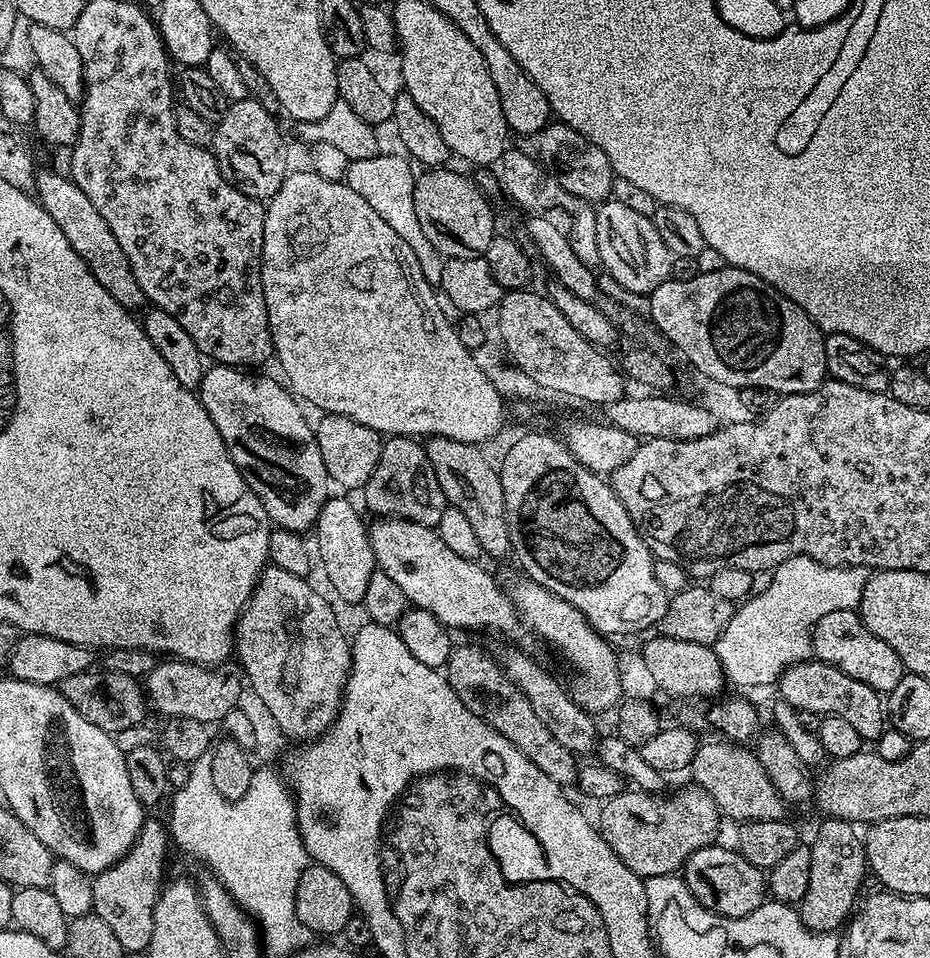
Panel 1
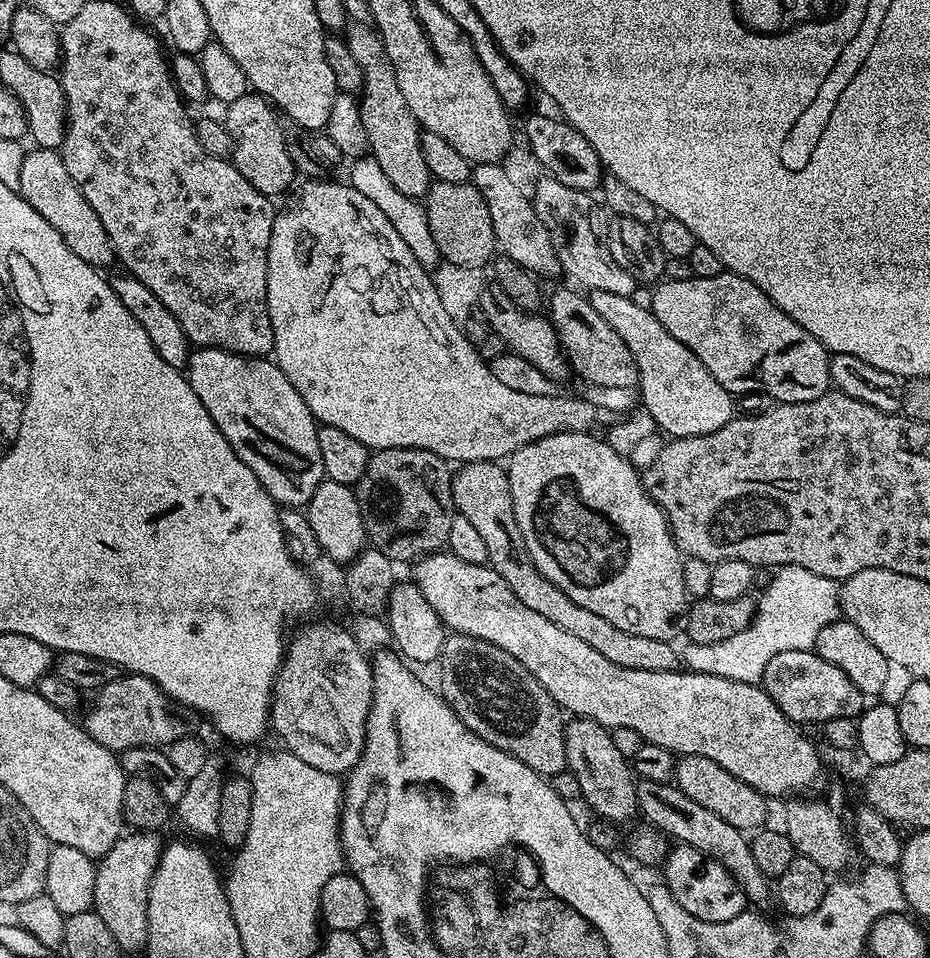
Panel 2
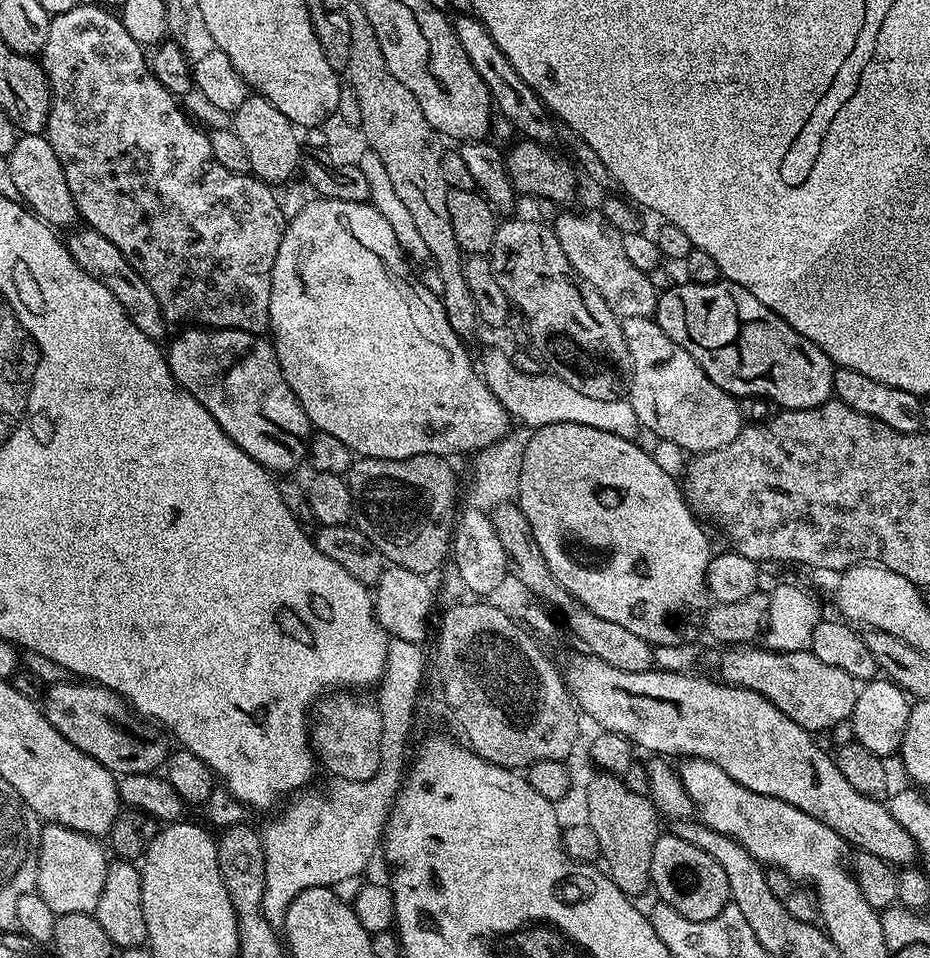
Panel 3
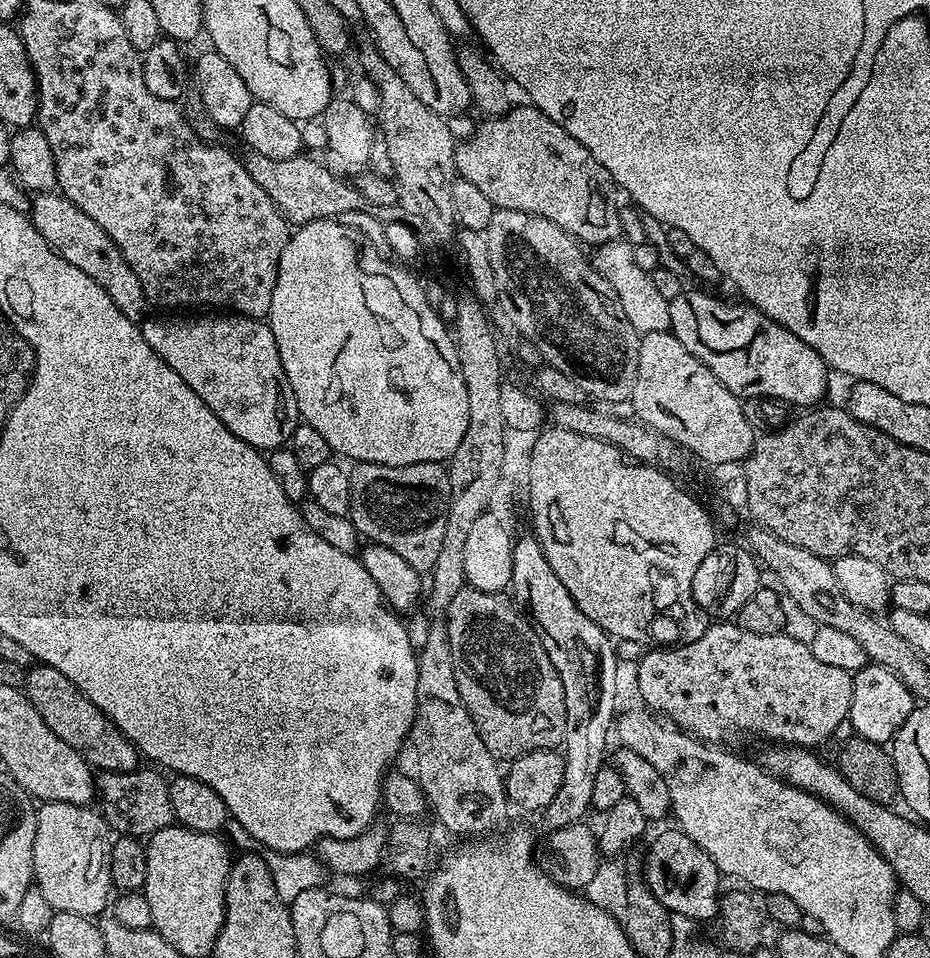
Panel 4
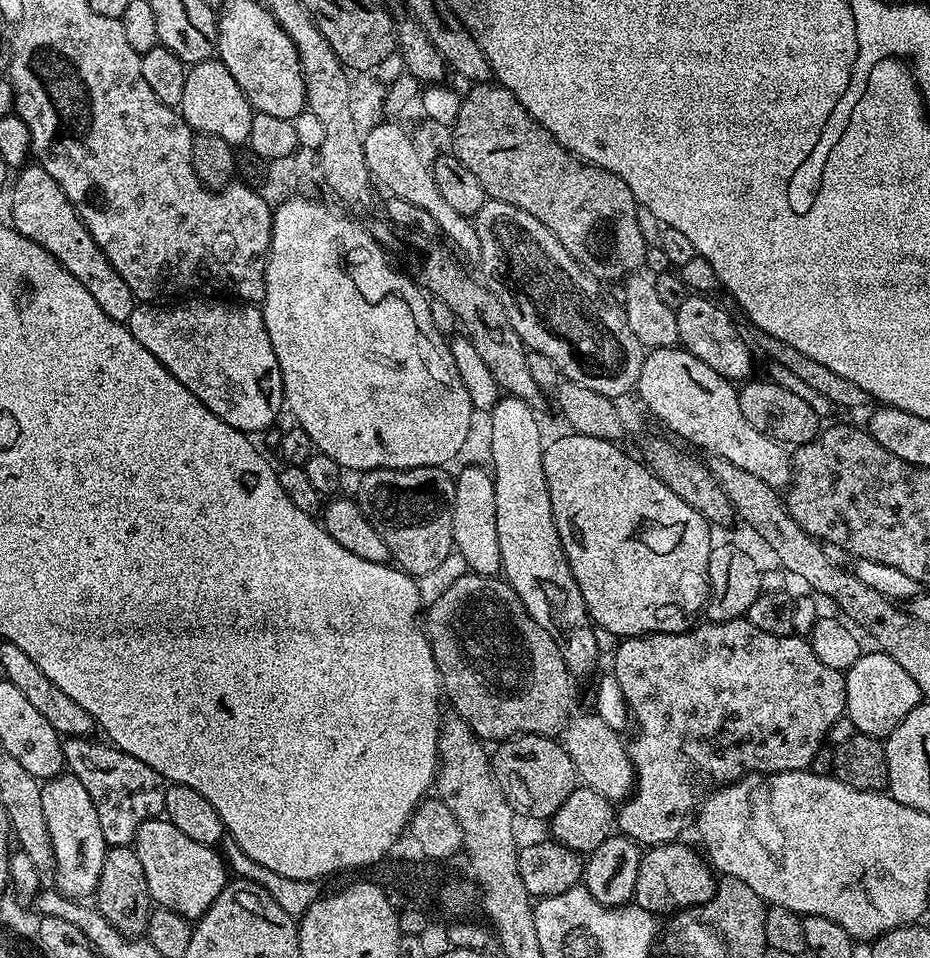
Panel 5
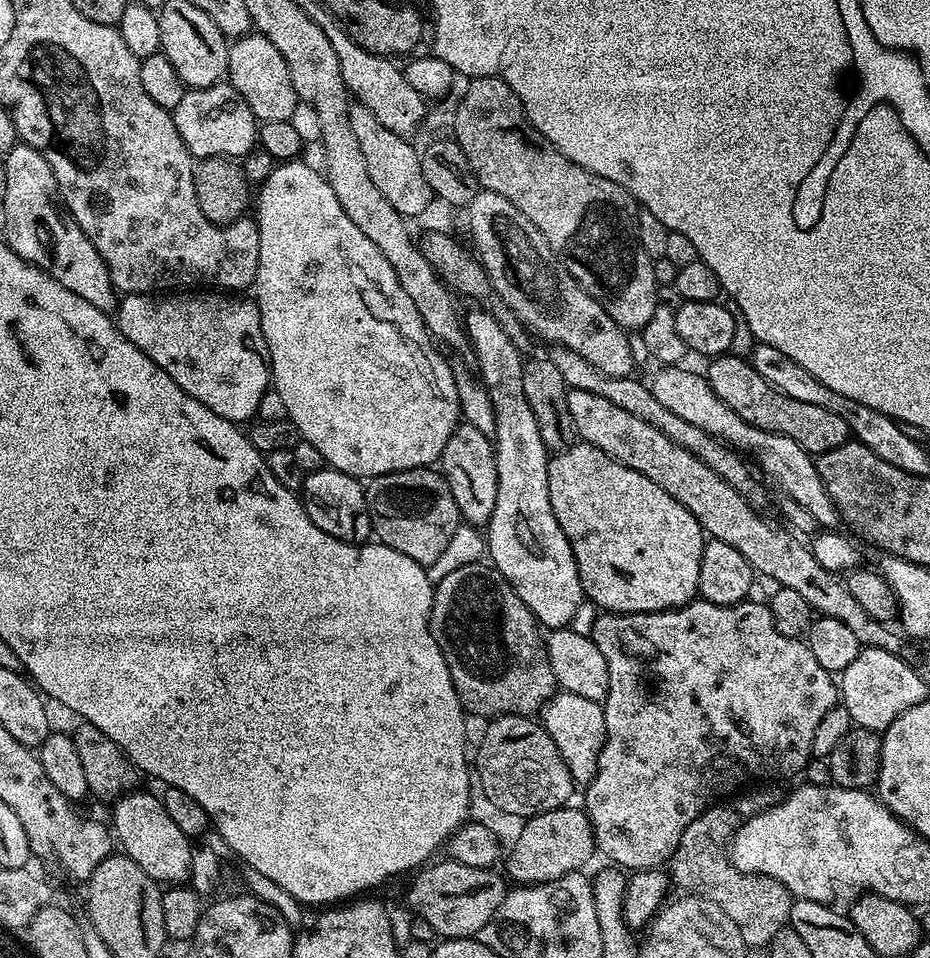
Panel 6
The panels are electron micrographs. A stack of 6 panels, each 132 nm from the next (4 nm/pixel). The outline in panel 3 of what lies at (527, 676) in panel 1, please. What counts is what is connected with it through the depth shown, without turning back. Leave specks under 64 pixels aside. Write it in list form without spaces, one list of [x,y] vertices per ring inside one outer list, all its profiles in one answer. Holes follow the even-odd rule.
[[[600,774],[588,784],[588,816],[586,822],[593,828],[600,843],[600,856],[605,860],[606,871],[614,886],[627,896],[639,898],[650,888],[648,871],[650,857],[654,854],[654,842],[662,835],[662,817],[648,796],[634,794],[623,779],[611,774]]]

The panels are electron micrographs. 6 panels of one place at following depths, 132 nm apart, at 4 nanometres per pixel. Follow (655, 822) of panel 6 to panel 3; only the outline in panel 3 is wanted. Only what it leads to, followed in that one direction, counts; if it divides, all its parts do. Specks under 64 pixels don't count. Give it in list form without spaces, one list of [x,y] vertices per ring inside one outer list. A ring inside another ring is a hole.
[[[728,646],[721,652],[718,676],[723,683],[762,694],[808,732],[832,729],[838,722],[851,720],[858,682],[846,670],[826,666],[826,662],[814,658],[812,651],[774,652],[760,646]]]

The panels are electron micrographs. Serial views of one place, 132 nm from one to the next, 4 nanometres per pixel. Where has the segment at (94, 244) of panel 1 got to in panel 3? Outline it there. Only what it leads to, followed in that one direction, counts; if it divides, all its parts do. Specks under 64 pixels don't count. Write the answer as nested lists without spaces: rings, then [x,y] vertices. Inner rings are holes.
[[[17,135],[16,145],[14,150],[10,150],[7,160],[11,179],[23,203],[45,224],[51,224],[53,228],[63,230],[67,224],[77,223],[78,213],[74,194],[70,194],[70,186],[66,186],[66,174],[62,170],[62,162],[58,162],[58,154],[54,154],[54,146],[50,146],[47,135]]]

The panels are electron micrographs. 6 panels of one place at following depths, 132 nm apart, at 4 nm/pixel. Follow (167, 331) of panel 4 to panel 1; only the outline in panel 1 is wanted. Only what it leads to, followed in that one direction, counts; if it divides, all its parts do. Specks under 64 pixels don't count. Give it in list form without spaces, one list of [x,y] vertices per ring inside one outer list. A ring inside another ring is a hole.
[[[213,363],[200,383],[200,401],[214,426],[218,426],[218,434],[222,434],[222,442],[226,442],[226,450],[234,466],[238,466],[245,485],[252,495],[260,499],[261,509],[268,515],[269,521],[286,531],[311,533],[322,506],[330,498],[328,471],[326,462],[322,462],[322,450],[318,450],[316,429],[310,420],[308,424],[304,417],[305,409],[298,403],[297,397],[279,379],[271,380],[268,376],[255,376],[254,373],[231,364]]]

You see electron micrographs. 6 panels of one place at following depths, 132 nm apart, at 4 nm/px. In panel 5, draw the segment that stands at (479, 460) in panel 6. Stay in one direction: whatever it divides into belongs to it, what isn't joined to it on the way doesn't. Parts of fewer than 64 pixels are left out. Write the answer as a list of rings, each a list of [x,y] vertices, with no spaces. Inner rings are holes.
[[[487,471],[468,472],[456,480],[452,503],[452,542],[455,551],[464,557],[471,571],[483,576],[494,576],[501,571],[496,529],[496,491]]]

